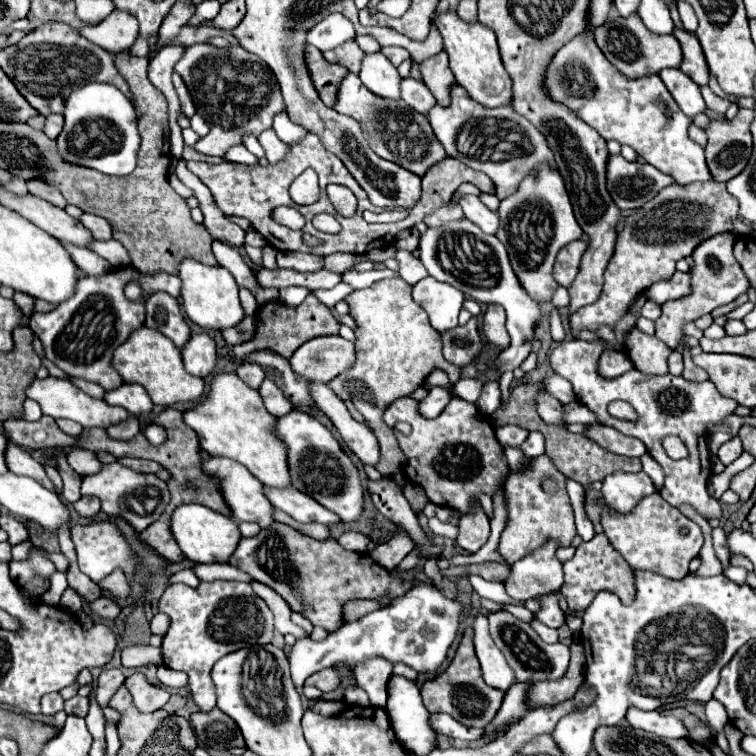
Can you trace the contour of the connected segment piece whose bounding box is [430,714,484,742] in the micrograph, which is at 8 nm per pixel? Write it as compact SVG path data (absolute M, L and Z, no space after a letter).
M430 714L430 728L440 736L448 736L448 738L460 738L466 742L476 742L482 740L484 736L484 728L468 728L464 724L458 724L454 718L446 716L446 714Z

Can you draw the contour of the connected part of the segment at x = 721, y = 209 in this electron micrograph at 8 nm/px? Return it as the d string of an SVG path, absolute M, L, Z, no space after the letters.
M708 180L708 182L692 182L686 186L672 184L672 186L664 188L658 196L654 196L642 208L638 208L630 216L626 216L624 230L618 232L614 254L612 254L612 258L606 266L606 272L604 272L604 288L602 288L600 298L592 306L584 306L570 316L570 328L572 328L574 336L578 338L580 328L588 328L592 332L596 332L596 328L600 324L608 324L610 328L614 328L616 320L620 320L620 316L626 314L628 306L636 298L636 288L650 288L654 282L658 282L662 278L672 278L672 274L676 272L676 262L682 258L688 258L694 252L694 248L698 244L702 244L704 240L708 240L716 234L724 234L724 232L738 236L732 228L732 222L736 218L738 218L736 198L732 194L728 194L726 186L720 182Z

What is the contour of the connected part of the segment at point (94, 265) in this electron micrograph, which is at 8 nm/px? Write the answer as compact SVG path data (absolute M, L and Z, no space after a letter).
M60 242L60 244L68 250L72 260L76 262L76 266L80 266L86 276L96 276L96 274L100 276L100 274L106 274L106 272L112 270L110 264L104 258L100 258L98 254L94 254L92 250L78 248L78 246L72 246L72 244L66 244L66 242Z

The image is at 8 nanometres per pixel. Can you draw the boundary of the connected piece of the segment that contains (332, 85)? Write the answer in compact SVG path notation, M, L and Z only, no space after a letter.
M310 44L304 50L304 60L320 100L326 106L332 106L332 100L336 100L336 84L340 84L340 80L348 74L348 70L340 68L340 64L330 64L328 60L324 60L322 52L312 48Z

